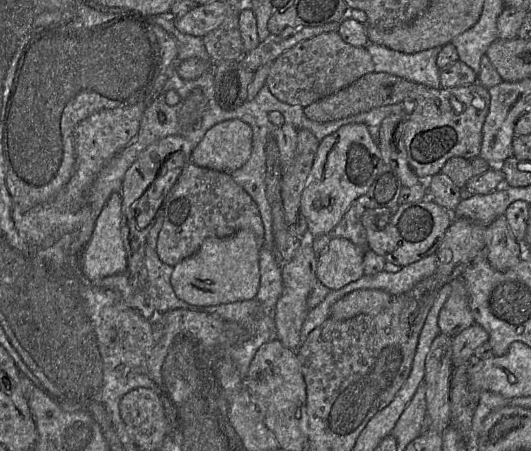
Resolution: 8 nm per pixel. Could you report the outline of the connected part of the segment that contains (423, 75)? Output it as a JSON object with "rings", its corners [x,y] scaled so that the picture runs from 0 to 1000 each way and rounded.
{"rings":[[[693,91],[687,106],[701,126],[706,160],[733,162],[814,195],[831,193],[829,153],[821,144],[831,104],[766,120]]]}

